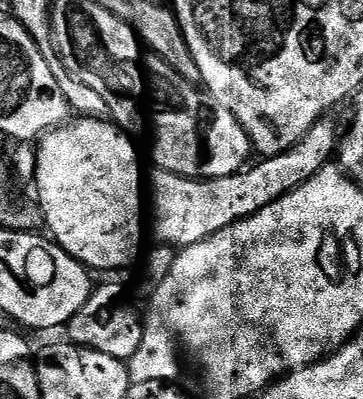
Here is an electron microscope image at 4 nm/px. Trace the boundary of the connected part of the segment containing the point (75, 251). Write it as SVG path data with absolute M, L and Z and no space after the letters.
M83 116L76 120L69 120L63 126L49 130L39 139L40 147L34 150L34 183L36 194L40 197L38 209L42 222L45 227L48 225L47 233L52 241L92 272L120 270L128 265L131 267L145 253L149 244L173 248L198 244L214 236L214 232L222 232L222 228L246 216L254 216L254 212L262 212L266 204L274 204L274 200L294 192L294 188L306 184L306 180L313 178L323 166L329 165L337 157L342 141L342 130L328 122L332 120L321 120L294 148L281 154L261 157L261 162L253 170L245 168L239 174L225 178L197 180L183 178L180 174L171 174L159 168L147 170L136 151L137 143L111 121Z

